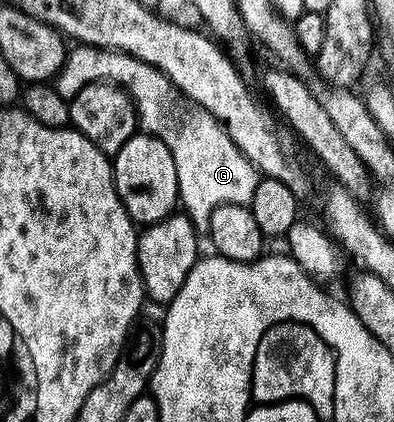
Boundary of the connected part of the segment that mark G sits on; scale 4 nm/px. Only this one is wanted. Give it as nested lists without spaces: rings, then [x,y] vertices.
[[[73,44],[67,50],[64,66],[54,78],[58,95],[70,99],[74,95],[78,95],[78,91],[82,91],[82,87],[97,83],[111,83],[125,89],[136,105],[136,119],[139,128],[162,143],[166,143],[166,147],[170,147],[170,151],[174,155],[174,171],[178,175],[179,204],[198,231],[207,230],[210,215],[220,205],[251,206],[254,199],[254,187],[258,187],[261,174],[252,166],[250,159],[246,159],[246,155],[242,155],[242,151],[238,151],[234,139],[230,139],[230,135],[218,124],[214,115],[210,115],[205,109],[191,103],[184,104],[185,106],[176,105],[178,90],[165,73],[158,71],[158,67],[117,49],[100,49],[97,45]]]

